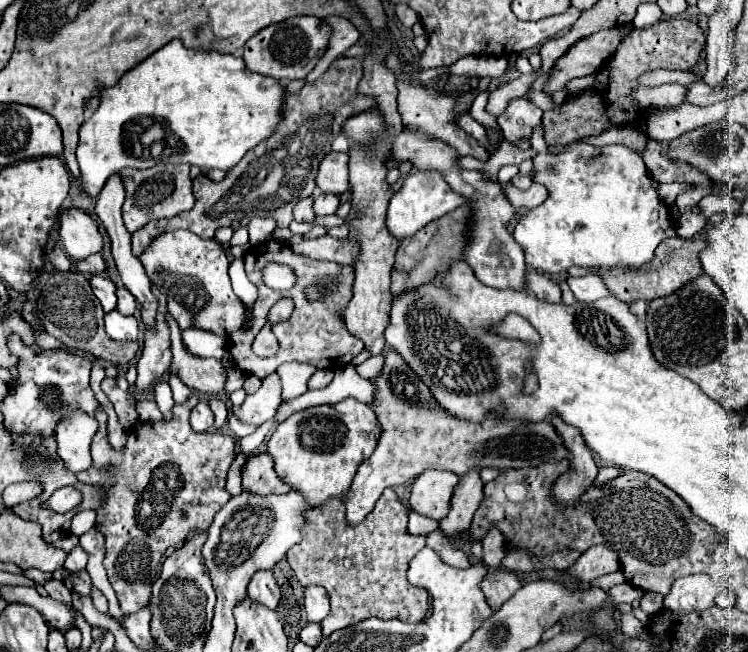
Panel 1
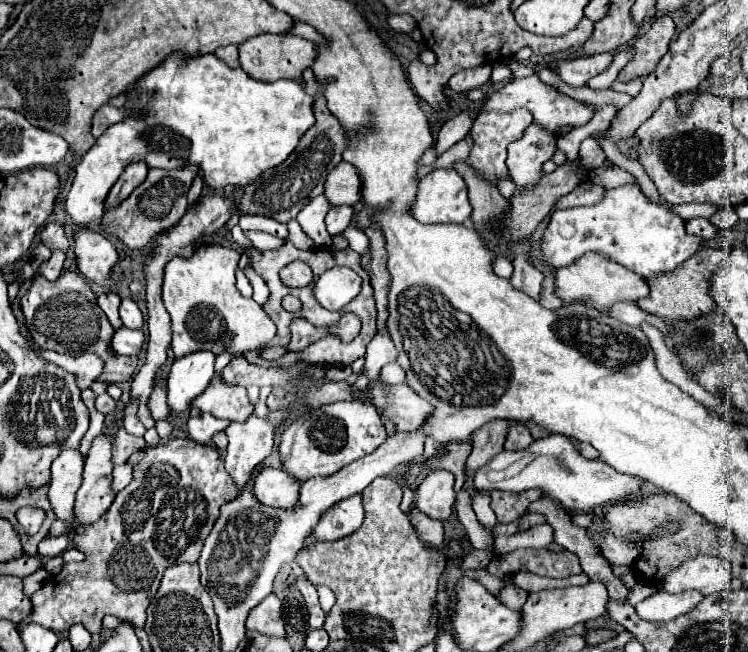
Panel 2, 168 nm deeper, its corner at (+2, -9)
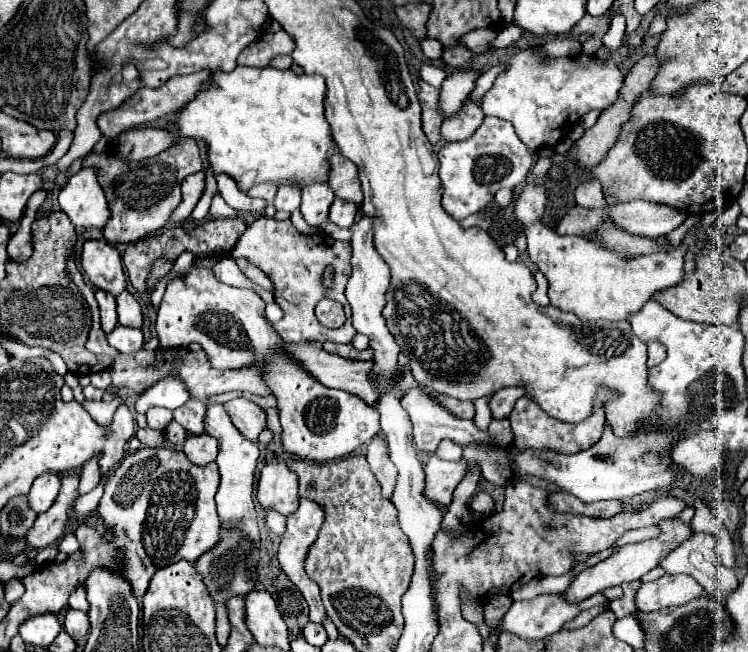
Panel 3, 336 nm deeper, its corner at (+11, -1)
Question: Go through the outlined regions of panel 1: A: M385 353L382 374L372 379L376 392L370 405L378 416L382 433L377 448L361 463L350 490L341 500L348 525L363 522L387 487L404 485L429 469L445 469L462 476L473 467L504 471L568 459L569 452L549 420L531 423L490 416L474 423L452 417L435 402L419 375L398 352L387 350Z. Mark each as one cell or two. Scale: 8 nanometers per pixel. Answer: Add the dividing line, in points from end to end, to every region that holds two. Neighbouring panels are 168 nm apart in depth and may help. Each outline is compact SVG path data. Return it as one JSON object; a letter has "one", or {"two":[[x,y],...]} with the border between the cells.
{"A":"one"}

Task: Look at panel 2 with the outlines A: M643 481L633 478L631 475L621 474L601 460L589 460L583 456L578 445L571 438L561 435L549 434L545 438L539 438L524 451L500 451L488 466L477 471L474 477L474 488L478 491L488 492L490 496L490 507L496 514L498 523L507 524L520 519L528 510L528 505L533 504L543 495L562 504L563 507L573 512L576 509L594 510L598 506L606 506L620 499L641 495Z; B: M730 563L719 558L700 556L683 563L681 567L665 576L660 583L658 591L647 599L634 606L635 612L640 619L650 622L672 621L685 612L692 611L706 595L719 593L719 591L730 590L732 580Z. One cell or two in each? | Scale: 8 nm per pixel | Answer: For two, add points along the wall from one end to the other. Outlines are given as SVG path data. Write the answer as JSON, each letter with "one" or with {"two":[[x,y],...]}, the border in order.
{"A":{"two":[[488,492],[492,489],[522,491],[529,488],[537,488],[543,494]]},"B":{"two":[[659,589],[671,594],[679,593],[682,590],[698,590],[704,595]]}}

